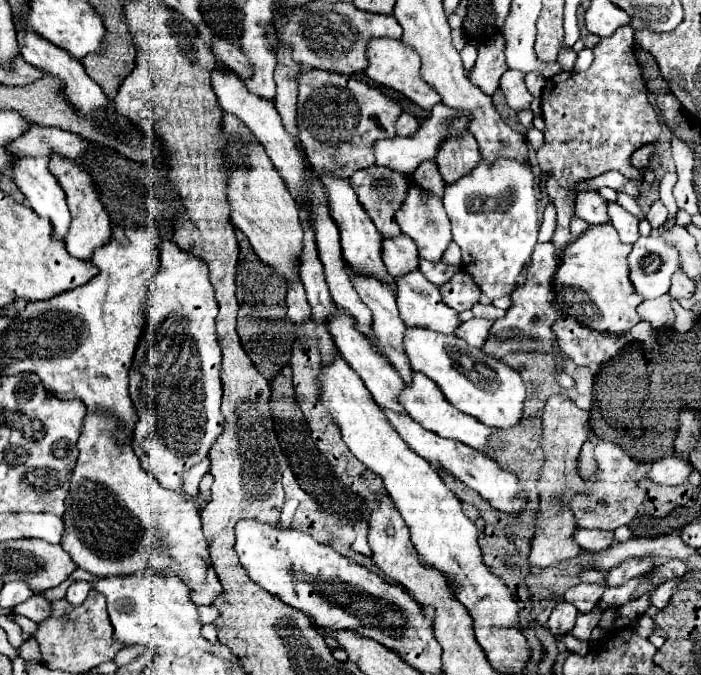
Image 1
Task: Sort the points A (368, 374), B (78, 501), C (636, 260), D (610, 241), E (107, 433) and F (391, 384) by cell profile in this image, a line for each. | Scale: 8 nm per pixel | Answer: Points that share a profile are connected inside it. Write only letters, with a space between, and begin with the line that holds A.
A F
B E
C
D

